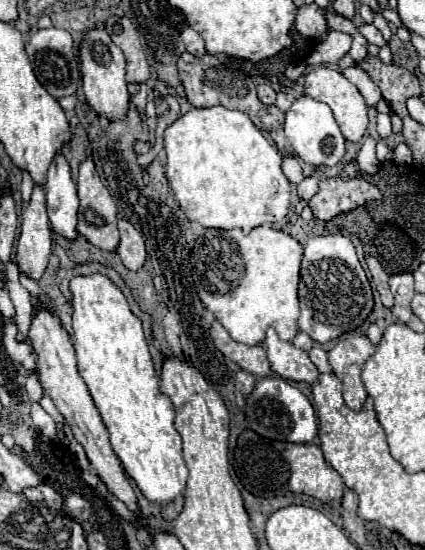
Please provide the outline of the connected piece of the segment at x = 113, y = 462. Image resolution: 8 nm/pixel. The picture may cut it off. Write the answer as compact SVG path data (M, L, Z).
M38 309L36 317L32 319L32 325L30 325L30 339L32 339L32 345L34 345L36 355L38 355L36 365L38 365L38 373L40 373L40 383L44 387L44 391L52 397L58 411L64 415L66 425L70 427L74 439L84 447L92 469L104 481L104 485L108 487L108 491L114 497L118 497L130 511L140 511L136 493L134 493L132 485L128 483L128 477L126 477L126 473L122 469L120 459L112 451L110 433L108 433L106 425L100 419L100 413L98 413L98 409L96 409L96 405L92 401L92 395L88 391L86 383L78 375L76 353L74 353L74 347L72 347L72 341L68 337L68 333L60 325L60 319L56 315L50 315L44 309Z

